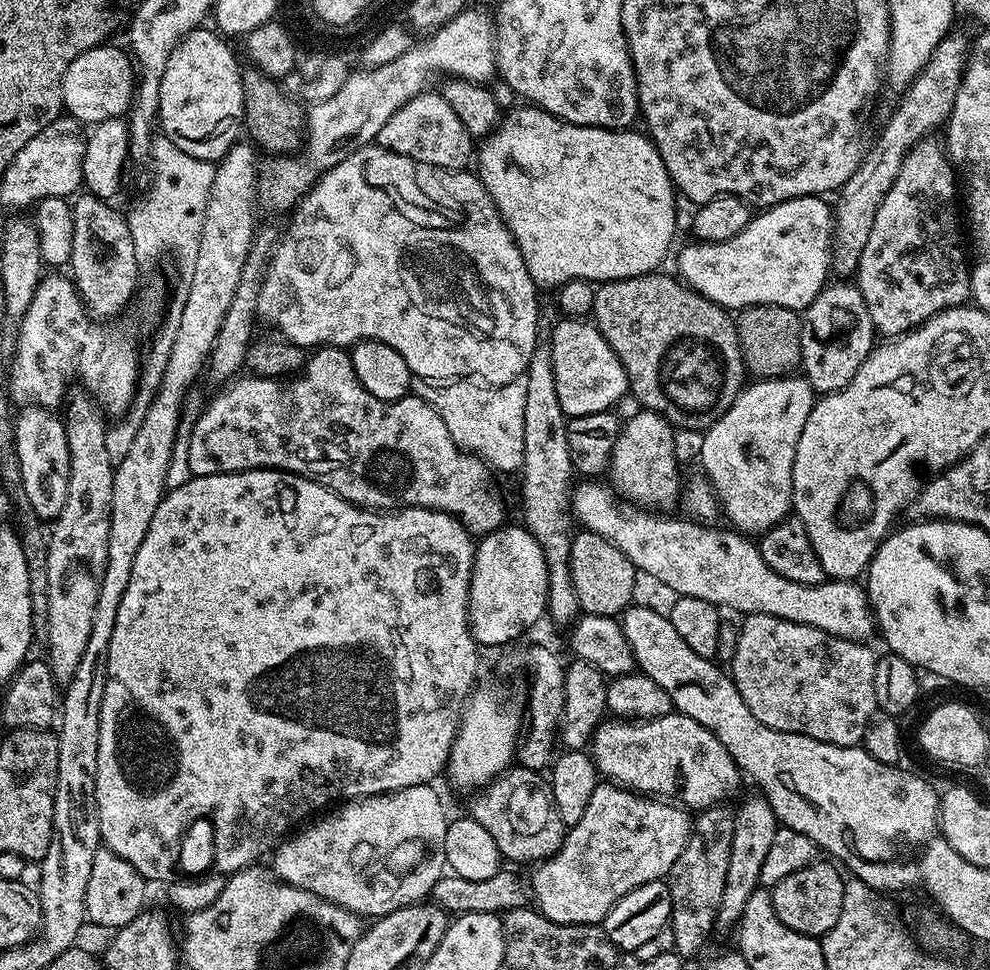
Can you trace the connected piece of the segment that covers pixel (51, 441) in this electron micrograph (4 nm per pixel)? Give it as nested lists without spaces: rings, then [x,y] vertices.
[[[35,406],[21,407],[14,421],[23,489],[36,517],[42,522],[52,522],[66,505],[70,481],[70,449],[64,421],[53,409]]]

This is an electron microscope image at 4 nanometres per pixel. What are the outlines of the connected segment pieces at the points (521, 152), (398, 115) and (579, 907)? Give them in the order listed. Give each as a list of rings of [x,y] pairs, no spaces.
[[[516,106],[496,125],[495,132],[483,137],[481,144],[484,145],[481,148],[479,145],[478,148],[480,181],[486,186],[502,222],[506,222],[510,234],[516,240],[518,250],[526,262],[526,270],[536,283],[537,289],[552,288],[551,290],[556,290],[567,280],[583,280],[585,276],[604,276],[604,248],[628,248],[628,236],[670,236],[674,240],[677,239],[678,233],[675,228],[677,193],[674,191],[672,179],[655,144],[643,131],[640,131],[641,133],[636,131],[618,128],[591,128],[585,124],[571,124],[565,120],[559,120],[556,116],[543,112],[541,108],[535,106]]]
[[[436,90],[419,92],[406,106],[394,110],[390,114],[390,122],[382,126],[375,143],[386,150],[394,150],[394,154],[402,154],[406,158],[414,158],[419,164],[426,164],[433,170],[439,168],[464,168],[468,159],[474,156],[474,137],[462,126],[458,114],[450,110],[450,102]]]
[[[611,782],[597,783],[594,794],[590,794],[590,806],[586,806],[582,818],[578,818],[578,822],[567,829],[561,848],[548,860],[540,861],[531,869],[530,896],[535,907],[546,918],[550,918],[550,922],[599,925],[609,910],[623,896],[630,894],[630,890],[638,890],[638,886],[646,886],[646,882],[667,877],[692,833],[692,822],[693,817],[675,802],[641,796],[638,792],[630,792]]]

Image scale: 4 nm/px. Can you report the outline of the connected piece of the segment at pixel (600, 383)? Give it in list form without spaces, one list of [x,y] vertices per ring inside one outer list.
[[[560,318],[560,321],[552,328],[550,336],[553,354],[553,370],[555,389],[558,392],[558,402],[568,418],[573,416],[585,416],[586,414],[598,414],[615,409],[616,403],[623,398],[624,392],[629,391],[628,375],[614,350],[610,350],[610,342],[602,338],[595,323],[588,318]]]

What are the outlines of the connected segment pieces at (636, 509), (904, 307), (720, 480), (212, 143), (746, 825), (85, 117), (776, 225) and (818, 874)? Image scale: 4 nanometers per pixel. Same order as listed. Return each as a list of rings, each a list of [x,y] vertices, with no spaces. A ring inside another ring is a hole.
[[[588,478],[577,483],[571,493],[571,514],[578,521],[581,529],[602,534],[636,568],[637,573],[653,576],[660,584],[665,584],[677,597],[689,596],[702,598],[721,609],[733,608],[739,614],[761,612],[774,614],[774,618],[786,618],[790,622],[798,622],[802,626],[814,626],[831,636],[843,640],[867,641],[868,635],[874,632],[874,617],[868,593],[859,583],[850,580],[825,579],[823,584],[806,586],[798,582],[790,582],[790,578],[782,578],[782,574],[774,574],[770,566],[766,566],[766,558],[762,558],[759,547],[752,544],[747,535],[736,530],[724,528],[703,528],[700,524],[691,524],[688,520],[667,520],[667,515],[645,510],[631,502],[625,502],[607,483],[596,478]]]
[[[925,138],[919,140],[910,151],[906,154],[906,158],[902,162],[902,168],[898,170],[898,176],[894,178],[894,186],[890,186],[890,194],[886,194],[886,198],[882,198],[882,206],[878,206],[878,214],[874,214],[874,226],[870,226],[870,238],[866,238],[866,247],[862,249],[862,258],[858,262],[854,273],[854,283],[860,289],[862,298],[866,298],[866,306],[868,313],[872,319],[873,329],[877,333],[880,332],[881,337],[895,338],[904,335],[906,332],[923,324],[936,312],[941,312],[947,308],[959,308],[969,303],[972,294],[972,276],[970,273],[970,260],[964,257],[964,244],[960,241],[960,216],[962,220],[962,212],[956,209],[956,192],[958,196],[958,176],[954,171],[954,165],[948,158],[945,145],[936,141],[936,138]]]
[[[800,374],[752,383],[740,389],[726,414],[703,429],[700,464],[728,515],[727,523],[744,534],[762,534],[792,512],[794,450],[818,396]]]
[[[201,26],[186,34],[170,54],[166,74],[162,74],[158,128],[178,150],[219,162],[244,128],[244,78],[231,43],[209,28]]]
[[[753,794],[734,808],[734,834],[730,842],[730,866],[726,866],[726,886],[722,886],[722,902],[716,915],[716,928],[735,929],[742,918],[742,910],[746,907],[746,898],[761,887],[760,874],[762,862],[766,862],[766,854],[770,850],[770,842],[774,842],[774,834],[778,821],[770,802],[765,796]]]
[[[112,42],[97,44],[70,62],[62,82],[67,115],[85,126],[95,126],[107,120],[121,119],[131,109],[132,98],[136,95],[136,65],[131,55],[121,48],[115,48]]]
[[[799,196],[757,211],[751,222],[726,242],[691,242],[678,256],[677,275],[684,283],[729,310],[754,305],[786,306],[802,312],[826,286],[831,269],[832,217],[829,201],[820,196]]]
[[[820,863],[807,864],[802,870],[790,874],[790,878],[782,878],[782,882],[770,889],[774,914],[778,914],[778,918],[790,926],[790,930],[817,938],[823,938],[832,929],[834,922],[838,922],[838,914],[842,914],[845,882],[845,877],[840,876],[841,869],[835,863]]]

